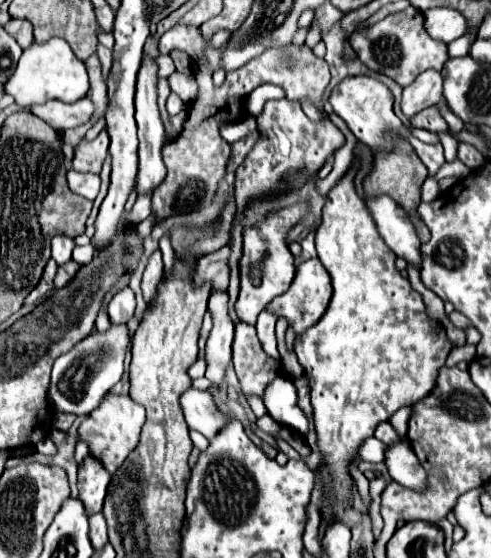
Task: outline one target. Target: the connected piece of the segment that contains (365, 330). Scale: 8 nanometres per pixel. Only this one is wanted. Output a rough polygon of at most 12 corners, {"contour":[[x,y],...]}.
{"contour":[[355,192],[317,228],[333,280],[295,338],[323,460],[319,512],[353,506],[363,440],[453,350]]}

